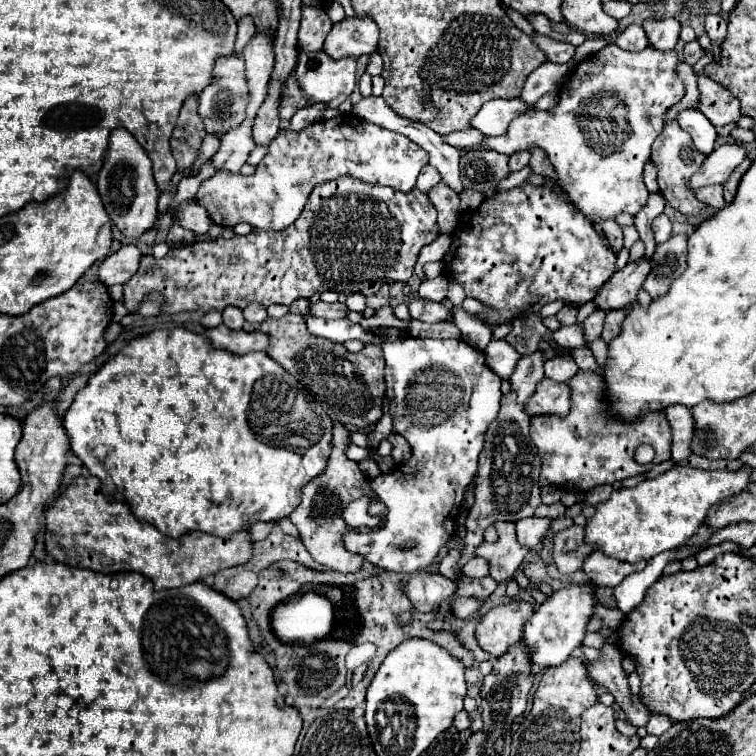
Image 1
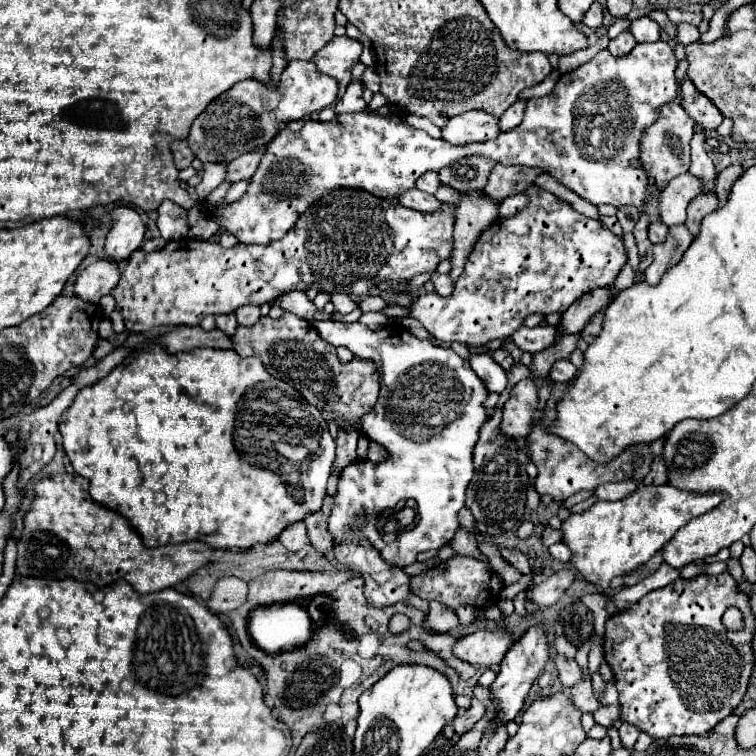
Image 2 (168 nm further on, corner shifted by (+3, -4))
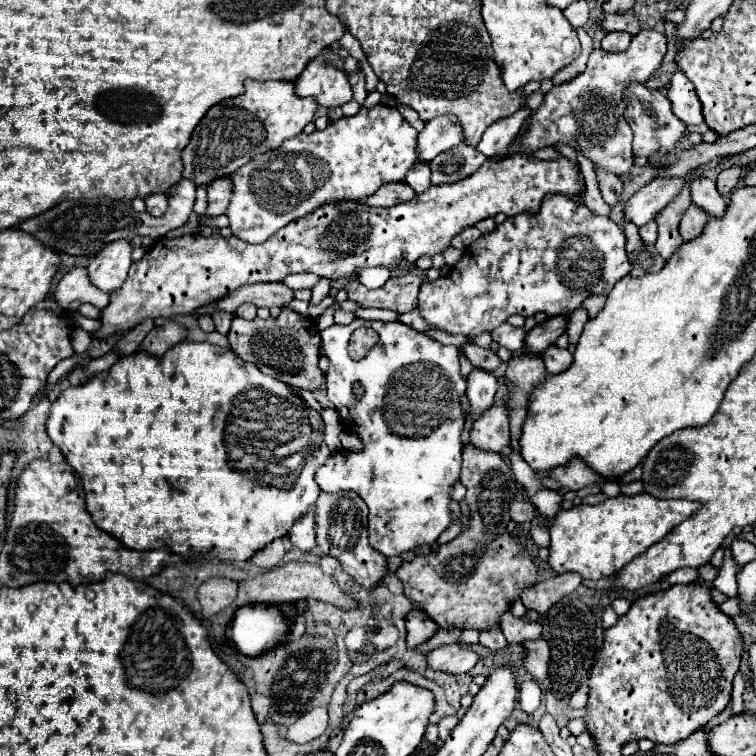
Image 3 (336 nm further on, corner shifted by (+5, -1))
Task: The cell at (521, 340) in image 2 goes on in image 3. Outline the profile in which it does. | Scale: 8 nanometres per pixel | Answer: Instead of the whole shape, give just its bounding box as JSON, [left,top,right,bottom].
[490,324,526,352]

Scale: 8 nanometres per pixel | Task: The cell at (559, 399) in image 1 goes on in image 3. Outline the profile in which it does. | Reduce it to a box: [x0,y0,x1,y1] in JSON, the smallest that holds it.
[470,384,510,452]

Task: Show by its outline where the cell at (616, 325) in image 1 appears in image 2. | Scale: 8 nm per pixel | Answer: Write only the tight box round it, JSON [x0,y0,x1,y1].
[582,313,604,343]

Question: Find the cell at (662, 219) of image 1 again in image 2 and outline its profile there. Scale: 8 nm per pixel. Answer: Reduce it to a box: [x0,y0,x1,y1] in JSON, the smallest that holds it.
[648,223,668,243]

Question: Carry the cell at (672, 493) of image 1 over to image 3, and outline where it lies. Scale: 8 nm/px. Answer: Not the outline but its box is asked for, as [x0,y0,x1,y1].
[548,494,700,580]

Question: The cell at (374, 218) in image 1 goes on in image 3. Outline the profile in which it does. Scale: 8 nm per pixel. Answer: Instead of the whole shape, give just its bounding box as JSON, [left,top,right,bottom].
[94,154,584,338]

